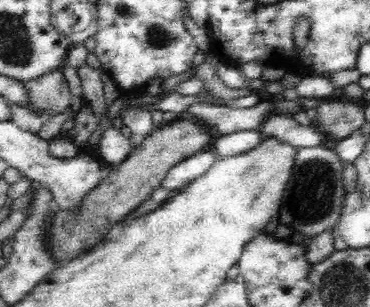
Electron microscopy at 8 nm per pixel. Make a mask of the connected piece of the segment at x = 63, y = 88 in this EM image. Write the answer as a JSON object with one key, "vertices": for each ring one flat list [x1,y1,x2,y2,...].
{"vertices":[[62,70,23,80,21,86,27,90,25,107,44,119,61,114,72,106,73,98]]}

